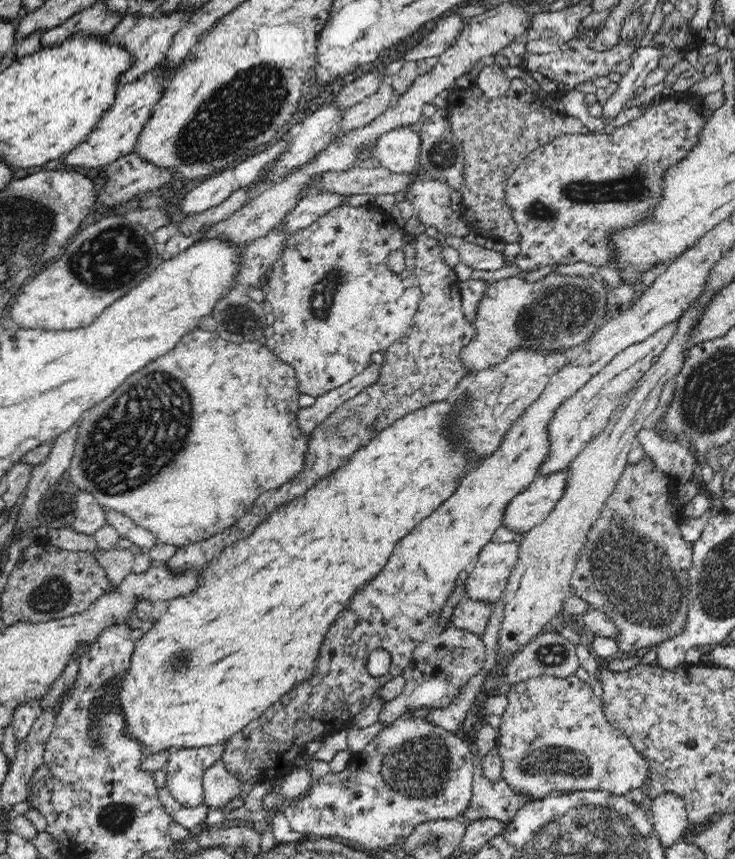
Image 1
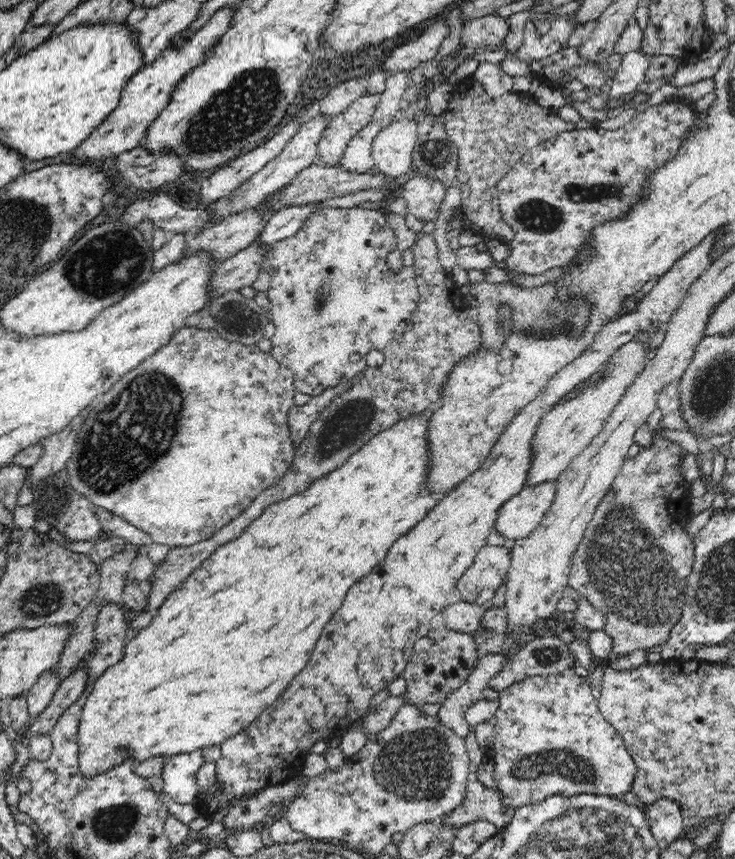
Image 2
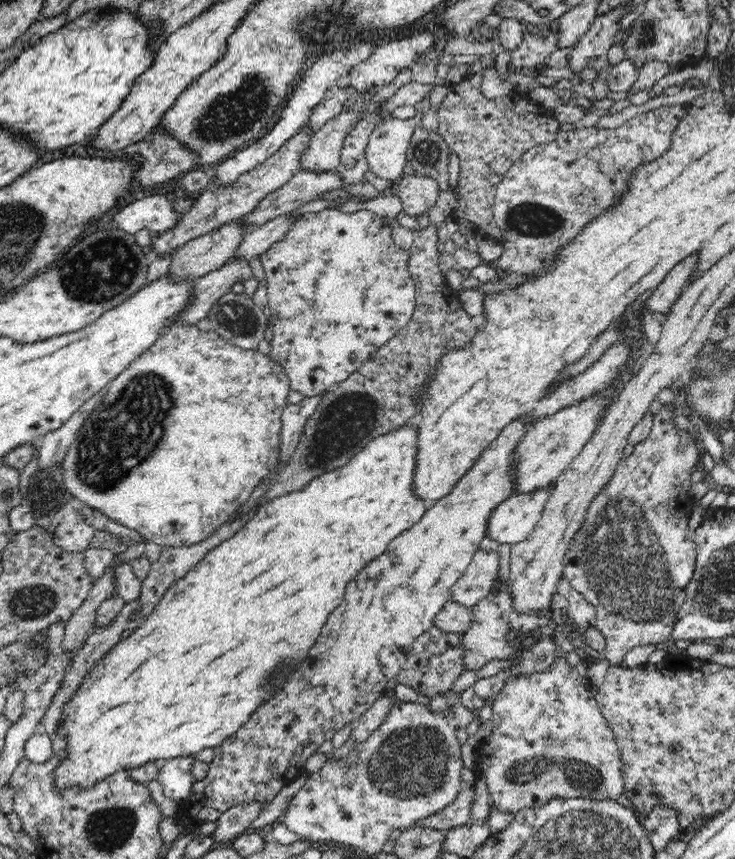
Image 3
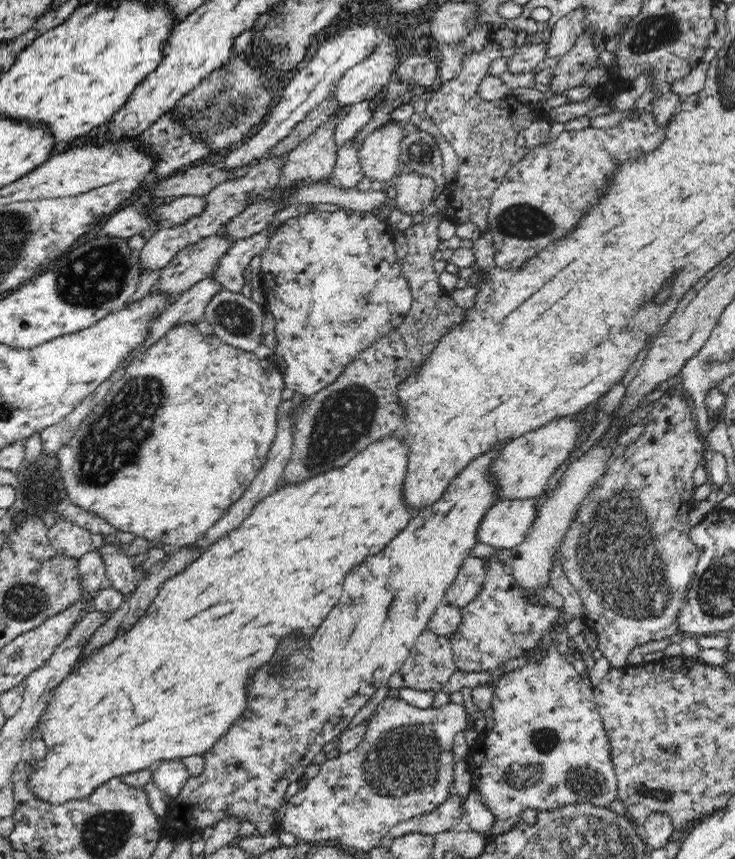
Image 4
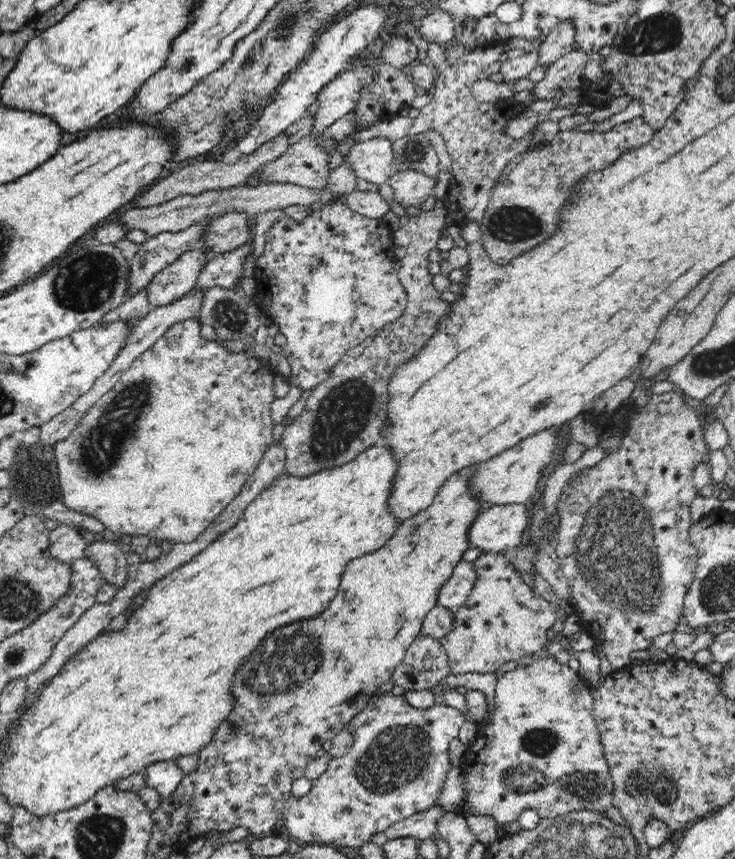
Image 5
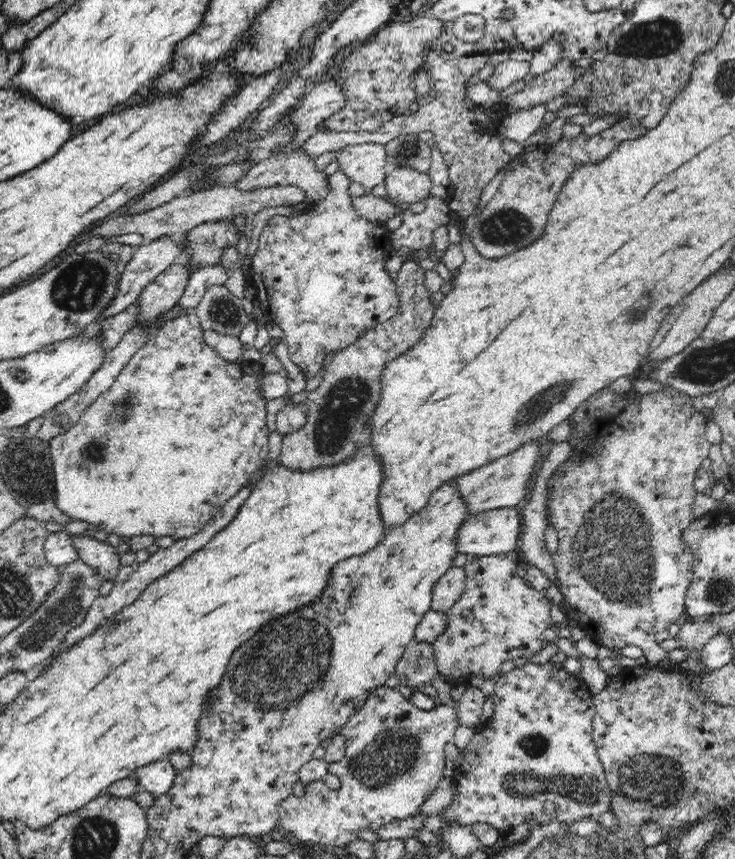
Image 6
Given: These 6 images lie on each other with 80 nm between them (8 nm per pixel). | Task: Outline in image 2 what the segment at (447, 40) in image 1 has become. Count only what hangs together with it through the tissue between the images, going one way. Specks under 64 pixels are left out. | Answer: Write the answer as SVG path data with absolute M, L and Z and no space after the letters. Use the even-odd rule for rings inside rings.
M445 19L434 22L417 40L392 50L385 58L383 68L390 75L400 72L400 70L412 71L418 64L437 56L438 50L448 37L449 32L450 27Z

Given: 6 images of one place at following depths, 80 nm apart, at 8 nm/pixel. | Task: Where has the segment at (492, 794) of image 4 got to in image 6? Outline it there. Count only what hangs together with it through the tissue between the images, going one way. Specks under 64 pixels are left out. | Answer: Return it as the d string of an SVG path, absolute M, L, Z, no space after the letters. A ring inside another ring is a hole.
M549 661L546 665L531 663L520 663L514 670L502 677L498 677L495 683L495 694L493 698L493 715L488 721L488 727L475 733L468 747L463 752L463 760L459 770L455 771L454 778L457 781L456 797L454 802L448 806L441 815L458 824L471 826L476 822L492 824L498 830L510 830L517 824L522 824L527 818L532 818L534 822L549 823L551 820L572 823L578 821L582 816L594 816L599 818L602 812L610 810L611 790L607 783L606 773L600 762L597 747L593 740L593 718L595 707L593 704L593 693L588 690L578 676L569 674L562 666Z

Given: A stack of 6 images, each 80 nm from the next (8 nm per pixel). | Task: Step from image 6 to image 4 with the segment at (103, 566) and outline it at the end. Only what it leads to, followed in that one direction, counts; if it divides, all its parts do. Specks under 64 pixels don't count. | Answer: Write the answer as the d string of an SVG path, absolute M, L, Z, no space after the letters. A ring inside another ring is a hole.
M107 545L98 549L107 570L106 583L122 595L132 596L136 592L140 578L135 571L135 561L127 557L118 545Z

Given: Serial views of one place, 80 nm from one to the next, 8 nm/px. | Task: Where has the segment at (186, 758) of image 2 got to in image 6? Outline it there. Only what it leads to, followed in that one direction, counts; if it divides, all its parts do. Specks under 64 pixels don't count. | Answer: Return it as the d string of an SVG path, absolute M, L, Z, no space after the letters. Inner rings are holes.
M168 758L144 765L133 773L139 785L146 792L156 797L166 794L174 784L177 769L170 764Z

